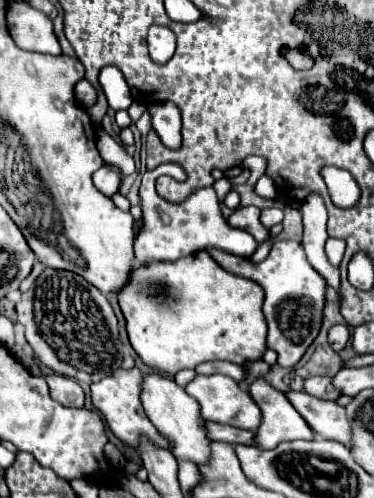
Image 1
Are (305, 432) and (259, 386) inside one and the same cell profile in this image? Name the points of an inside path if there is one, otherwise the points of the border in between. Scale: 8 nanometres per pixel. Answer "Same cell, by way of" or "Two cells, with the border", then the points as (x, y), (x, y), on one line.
Same cell, by way of (283, 410)

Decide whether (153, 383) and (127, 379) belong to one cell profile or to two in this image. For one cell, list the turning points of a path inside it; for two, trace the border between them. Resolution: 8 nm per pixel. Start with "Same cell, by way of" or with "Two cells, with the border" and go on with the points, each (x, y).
Two cells, with the border (144, 375), (141, 393), (143, 409), (150, 422), (154, 424), (156, 430), (160, 433), (160, 436), (163, 436), (168, 441), (169, 449)

